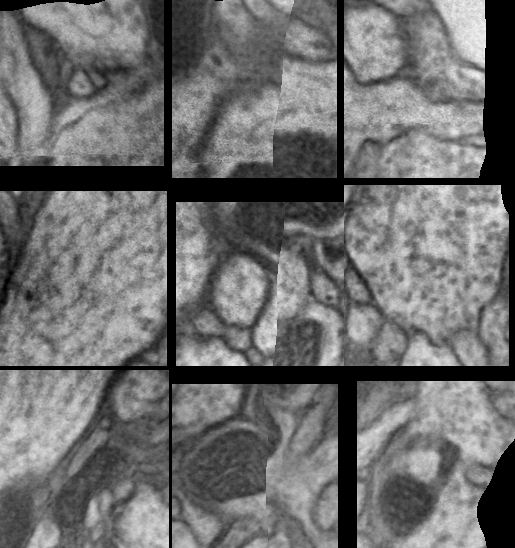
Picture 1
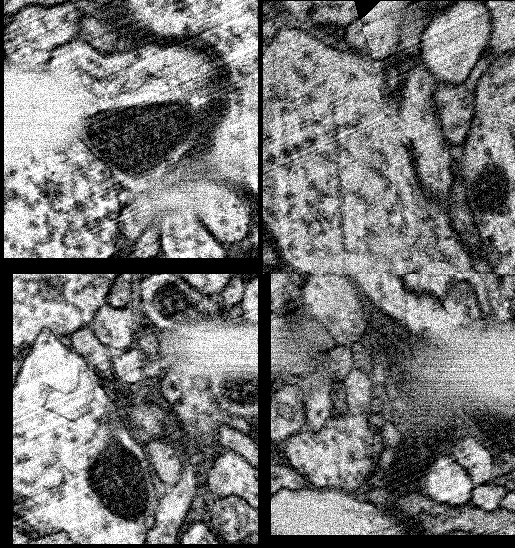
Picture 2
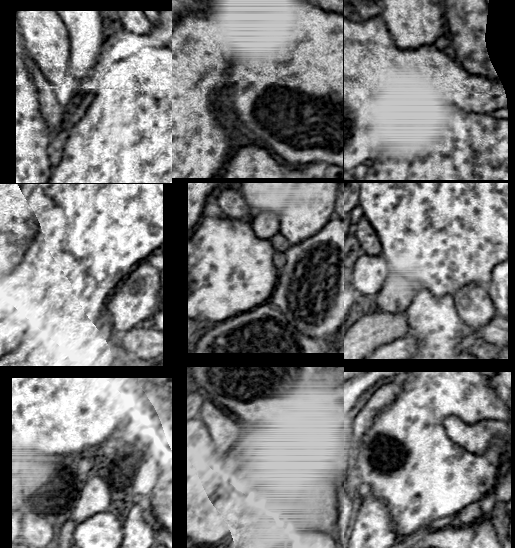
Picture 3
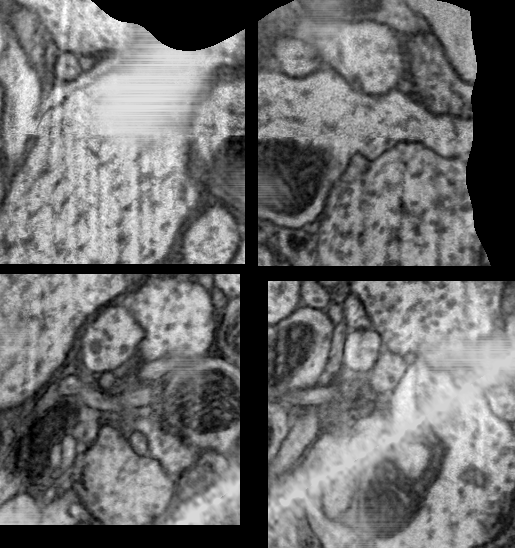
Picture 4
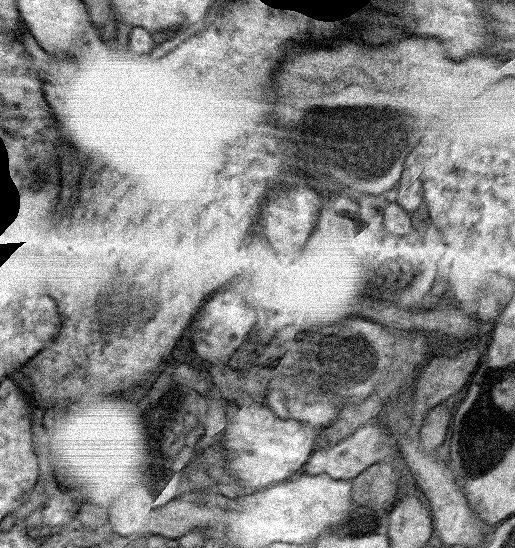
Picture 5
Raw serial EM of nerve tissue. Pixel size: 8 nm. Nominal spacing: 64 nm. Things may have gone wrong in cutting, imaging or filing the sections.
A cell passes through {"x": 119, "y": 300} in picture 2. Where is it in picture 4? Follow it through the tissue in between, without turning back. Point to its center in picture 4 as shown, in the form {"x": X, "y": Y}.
{"x": 355, "y": 315}

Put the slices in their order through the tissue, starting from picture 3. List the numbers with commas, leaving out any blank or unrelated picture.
3, 1, 4, 5, 2

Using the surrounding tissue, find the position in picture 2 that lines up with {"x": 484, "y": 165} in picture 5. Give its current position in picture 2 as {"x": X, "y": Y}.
{"x": 56, "y": 203}

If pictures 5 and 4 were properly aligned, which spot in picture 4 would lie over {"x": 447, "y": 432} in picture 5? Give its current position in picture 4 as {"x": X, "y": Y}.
{"x": 353, "y": 495}

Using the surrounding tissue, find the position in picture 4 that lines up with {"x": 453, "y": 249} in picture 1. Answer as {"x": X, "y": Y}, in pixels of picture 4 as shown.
{"x": 426, "y": 258}

